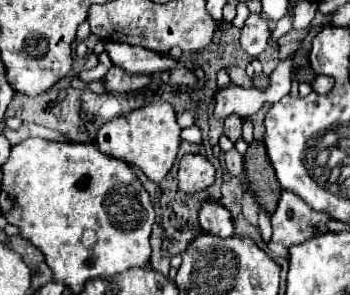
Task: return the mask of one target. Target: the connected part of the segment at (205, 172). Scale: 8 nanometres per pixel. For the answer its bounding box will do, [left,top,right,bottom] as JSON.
[178,154,214,196]

